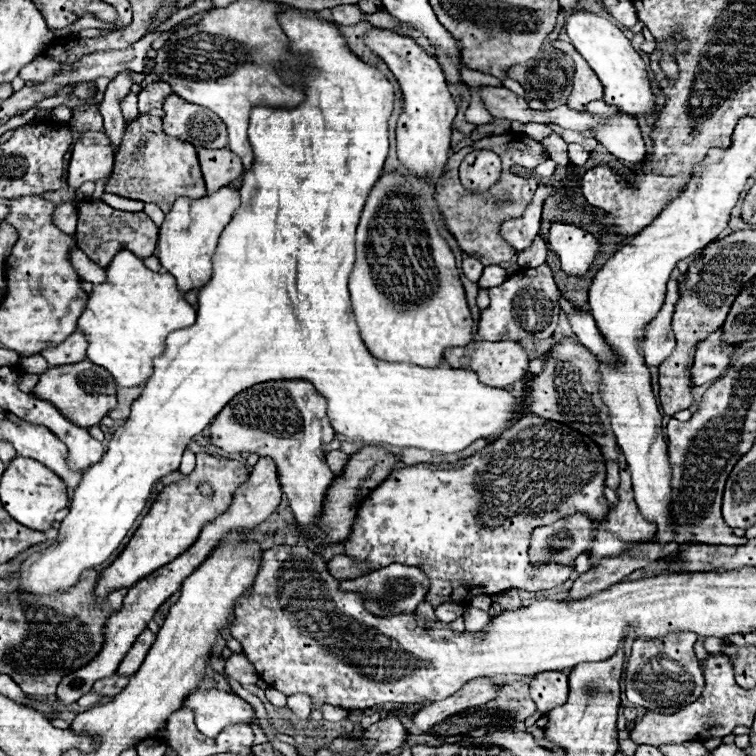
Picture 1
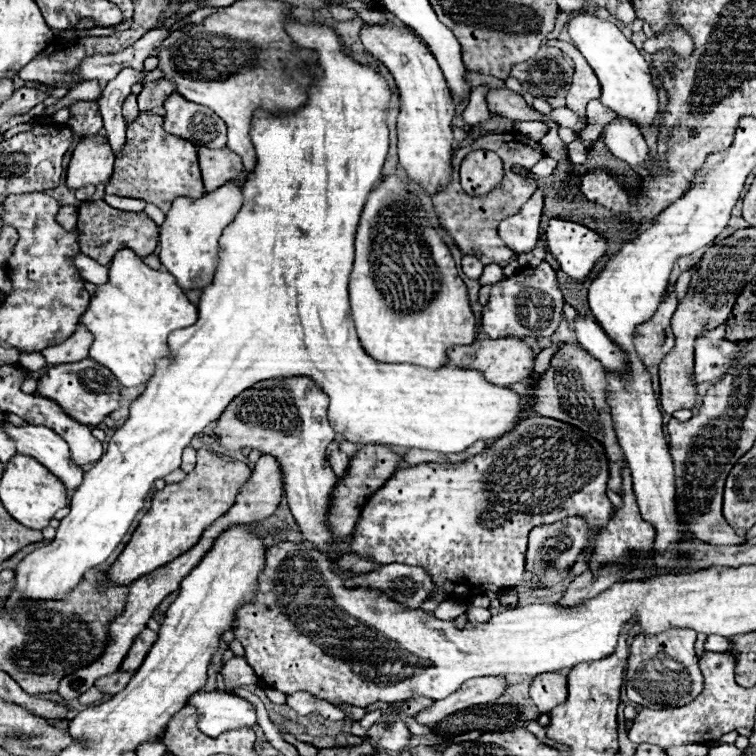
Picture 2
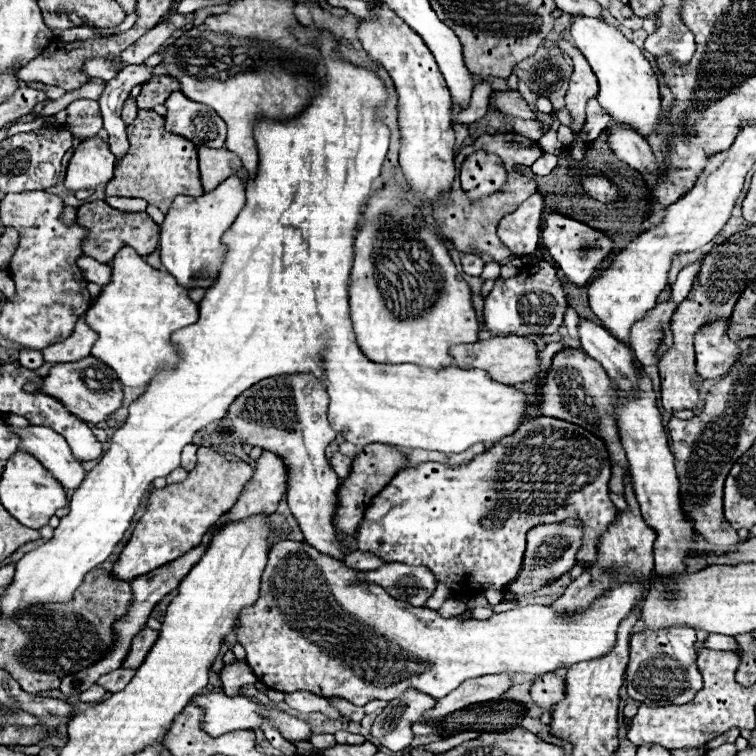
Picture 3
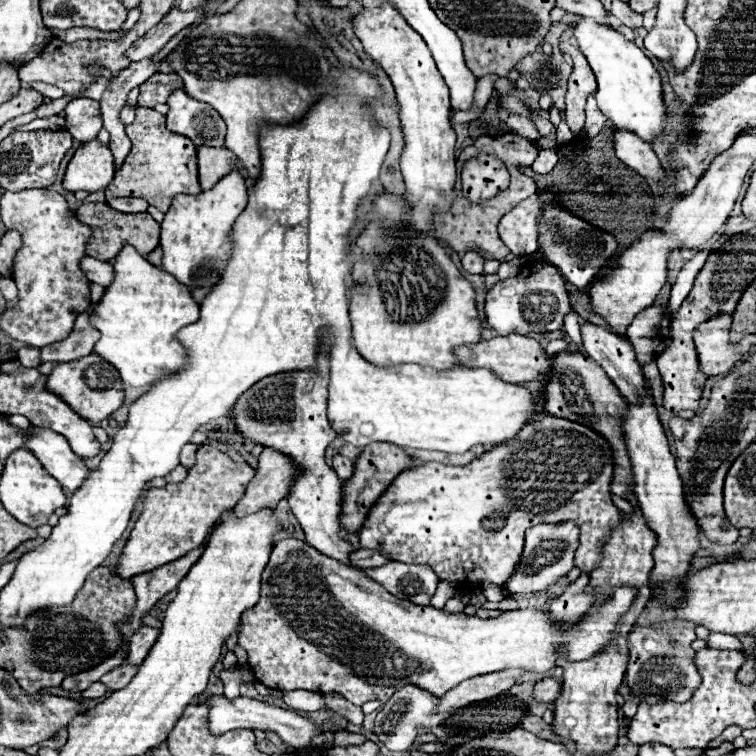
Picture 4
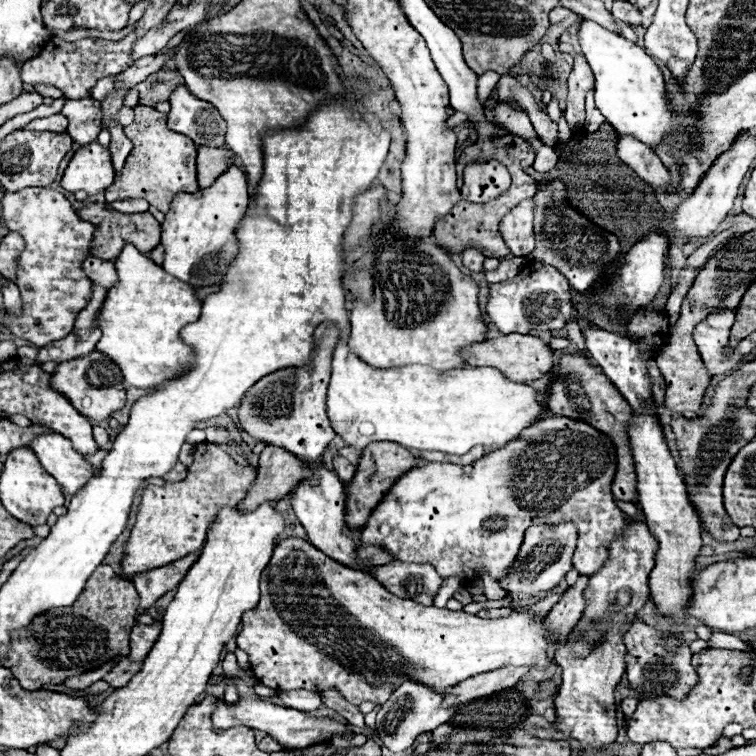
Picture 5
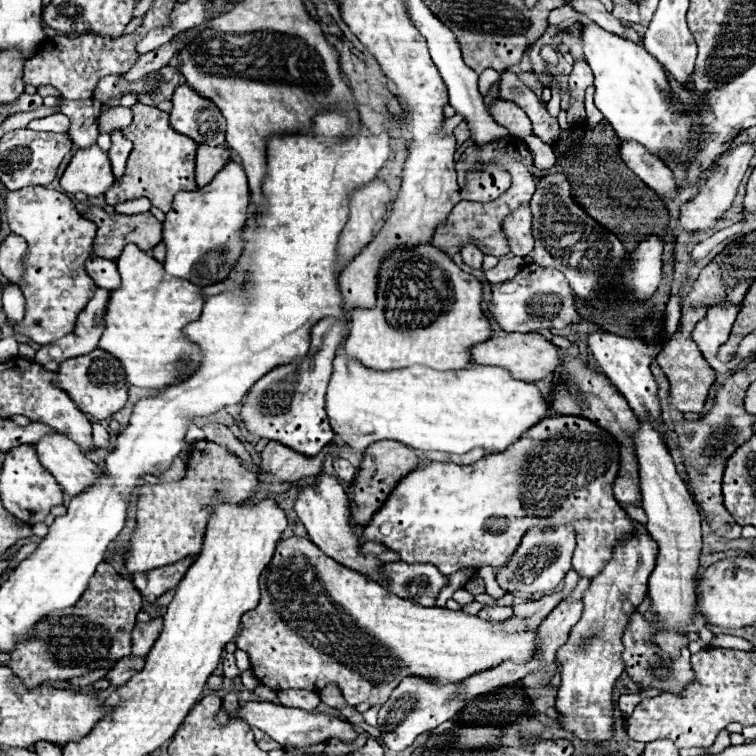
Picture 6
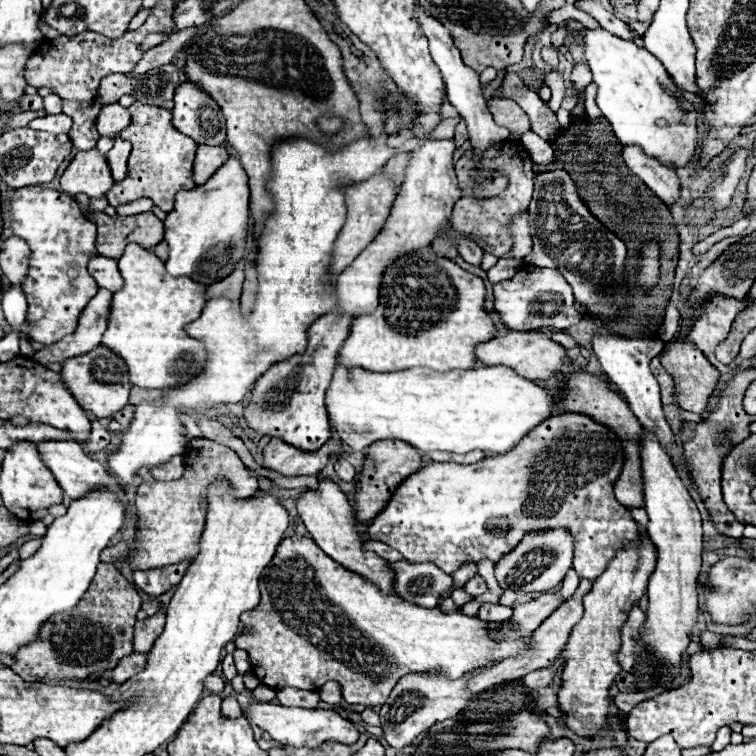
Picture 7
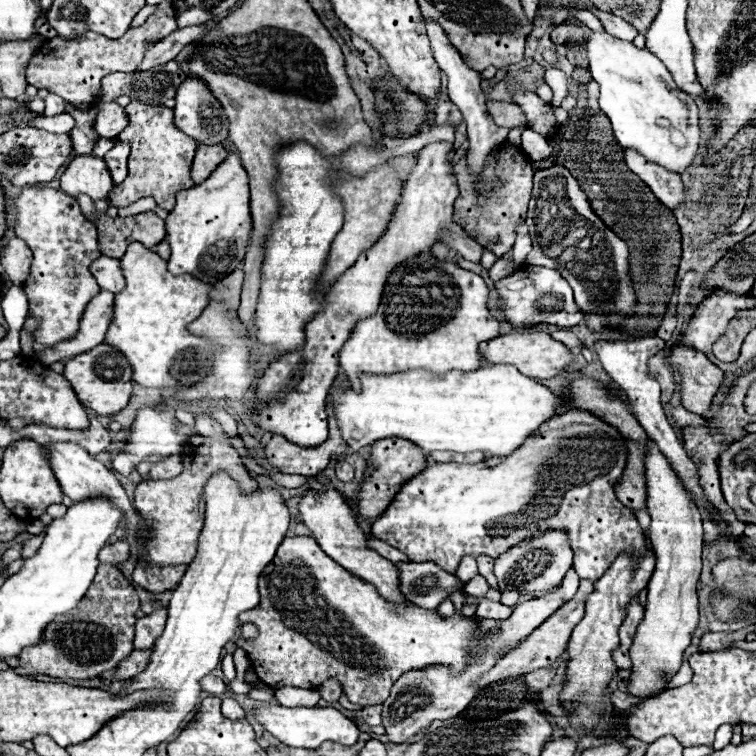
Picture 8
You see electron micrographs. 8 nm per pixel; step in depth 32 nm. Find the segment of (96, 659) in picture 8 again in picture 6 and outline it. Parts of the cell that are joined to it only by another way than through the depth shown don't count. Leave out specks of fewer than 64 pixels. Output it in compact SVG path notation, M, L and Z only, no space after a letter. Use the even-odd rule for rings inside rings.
M102 562L88 582L84 596L80 596L72 608L44 616L44 620L36 624L36 636L32 636L30 642L16 644L16 652L8 652L10 662L4 666L12 668L26 688L84 676L98 668L110 668L122 656L130 656L130 632L140 608L142 596L134 584L122 578L110 564Z

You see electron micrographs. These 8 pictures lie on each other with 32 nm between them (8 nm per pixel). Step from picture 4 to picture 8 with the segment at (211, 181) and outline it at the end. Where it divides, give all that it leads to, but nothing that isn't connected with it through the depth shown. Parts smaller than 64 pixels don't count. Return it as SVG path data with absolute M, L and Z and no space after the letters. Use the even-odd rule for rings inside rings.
M222 144L218 146L198 146L196 156L194 156L194 164L192 164L192 180L194 184L202 184L228 156L226 148Z

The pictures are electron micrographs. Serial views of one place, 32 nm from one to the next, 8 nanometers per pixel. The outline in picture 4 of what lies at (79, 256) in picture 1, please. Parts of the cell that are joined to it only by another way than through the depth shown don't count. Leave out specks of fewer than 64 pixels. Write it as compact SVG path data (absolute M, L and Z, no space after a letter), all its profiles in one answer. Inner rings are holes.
M86 256L84 260L80 260L80 268L90 282L96 282L100 286L110 286L114 280L114 268L110 262L100 262L96 258Z

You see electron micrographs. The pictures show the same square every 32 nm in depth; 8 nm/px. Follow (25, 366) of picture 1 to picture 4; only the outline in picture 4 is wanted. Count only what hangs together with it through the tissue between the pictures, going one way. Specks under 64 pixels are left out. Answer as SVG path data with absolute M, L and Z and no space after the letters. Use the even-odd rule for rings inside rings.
M20 348L18 350L18 360L26 368L38 368L42 364L40 350L36 350L36 348Z

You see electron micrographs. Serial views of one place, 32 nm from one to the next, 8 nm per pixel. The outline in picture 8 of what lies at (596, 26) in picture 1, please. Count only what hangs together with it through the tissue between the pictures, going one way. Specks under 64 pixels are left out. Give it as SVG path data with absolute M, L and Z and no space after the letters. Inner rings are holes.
M606 32L588 34L586 56L592 78L600 84L600 110L612 122L618 144L638 150L648 160L672 172L686 170L700 142L698 108L686 92L676 88L664 64L648 50L636 48L632 42L614 38Z

